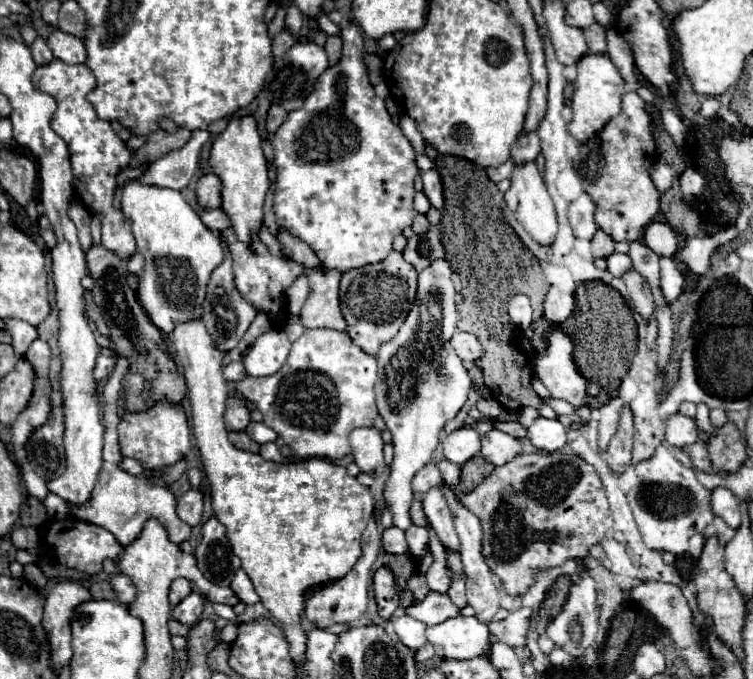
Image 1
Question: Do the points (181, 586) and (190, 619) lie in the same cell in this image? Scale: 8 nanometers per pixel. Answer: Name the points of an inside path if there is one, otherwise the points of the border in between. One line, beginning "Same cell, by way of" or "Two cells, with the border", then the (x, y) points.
Two cells, with the border (171, 608), (174, 608), (182, 599), (190, 595), (195, 588)

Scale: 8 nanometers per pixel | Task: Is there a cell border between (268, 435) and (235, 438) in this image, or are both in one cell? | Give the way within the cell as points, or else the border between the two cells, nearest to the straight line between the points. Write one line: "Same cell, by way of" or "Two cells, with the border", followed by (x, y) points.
Two cells, with the border (245, 431), (247, 434), (249, 434), (250, 439), (253, 439), (256, 443), (259, 443), (261, 446)

